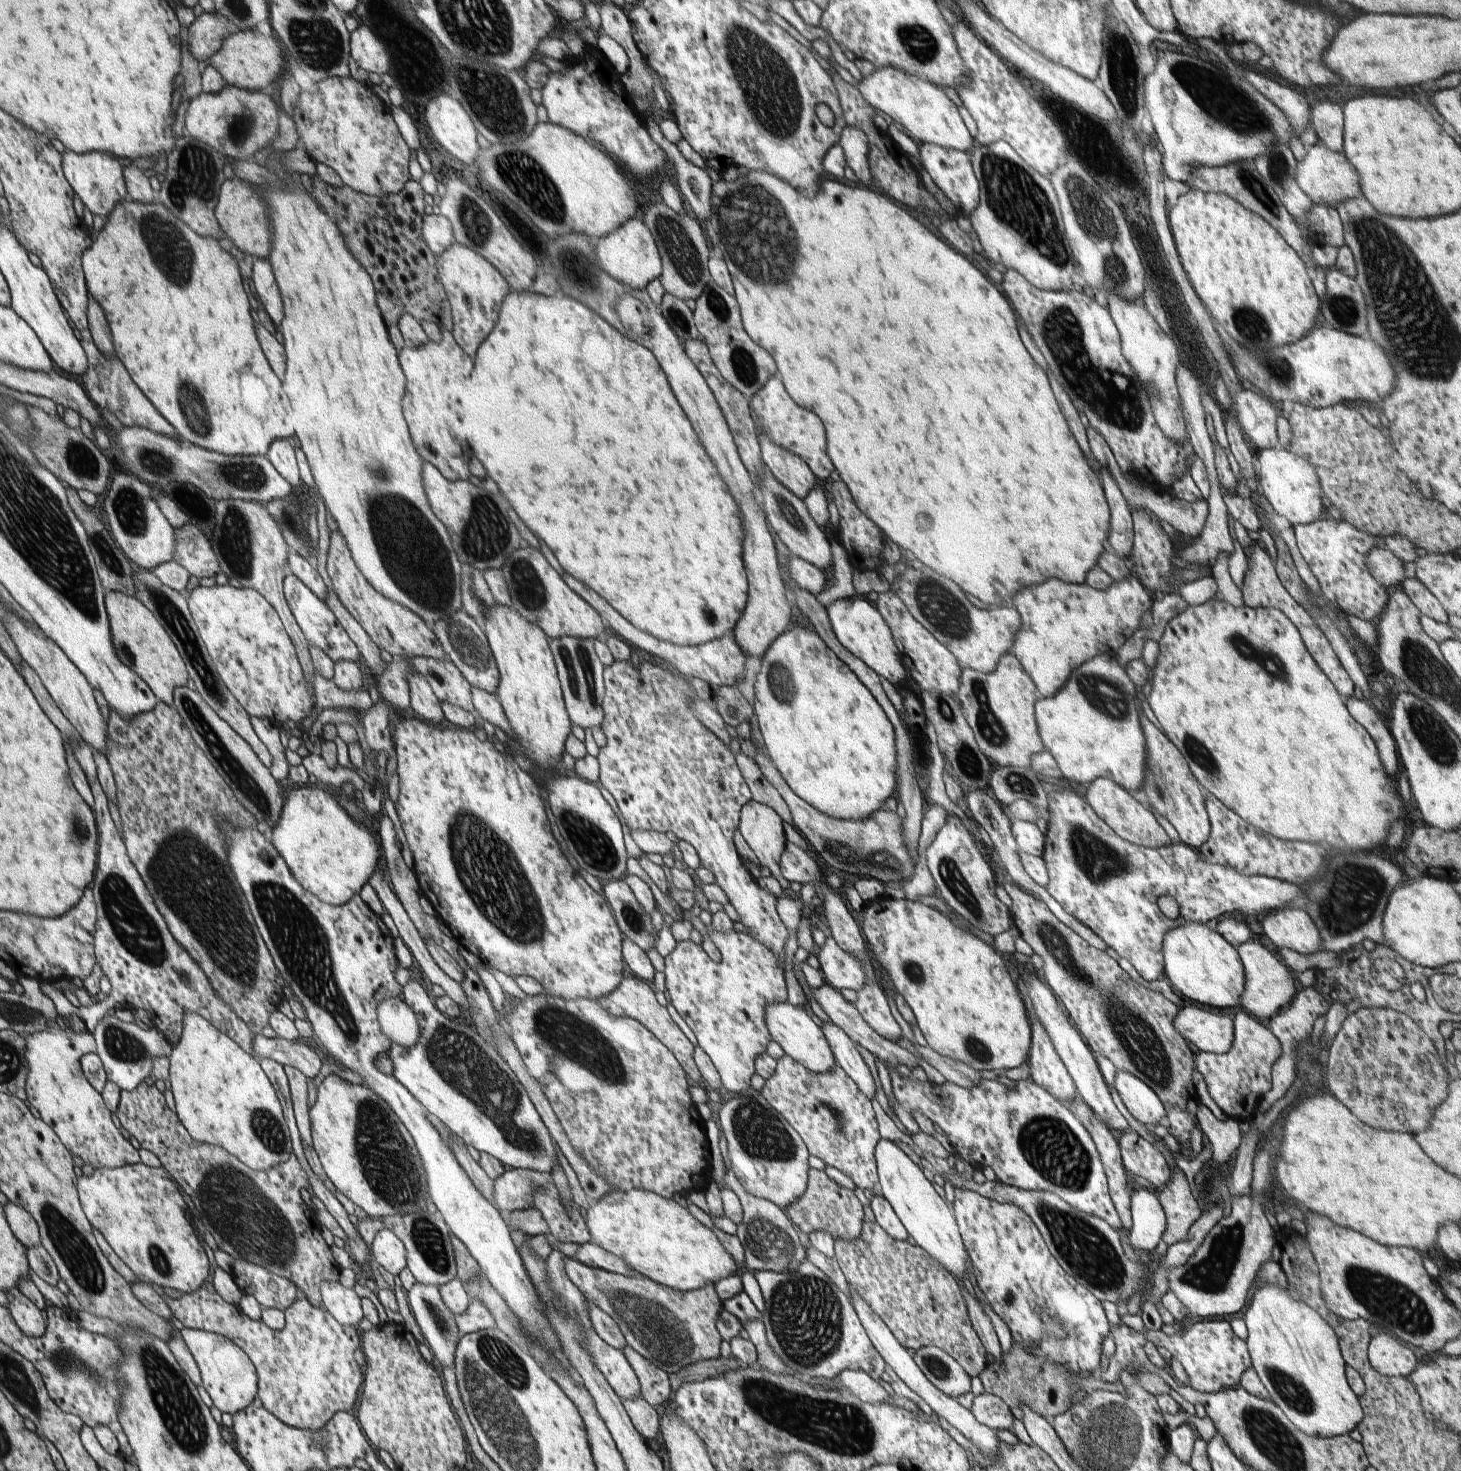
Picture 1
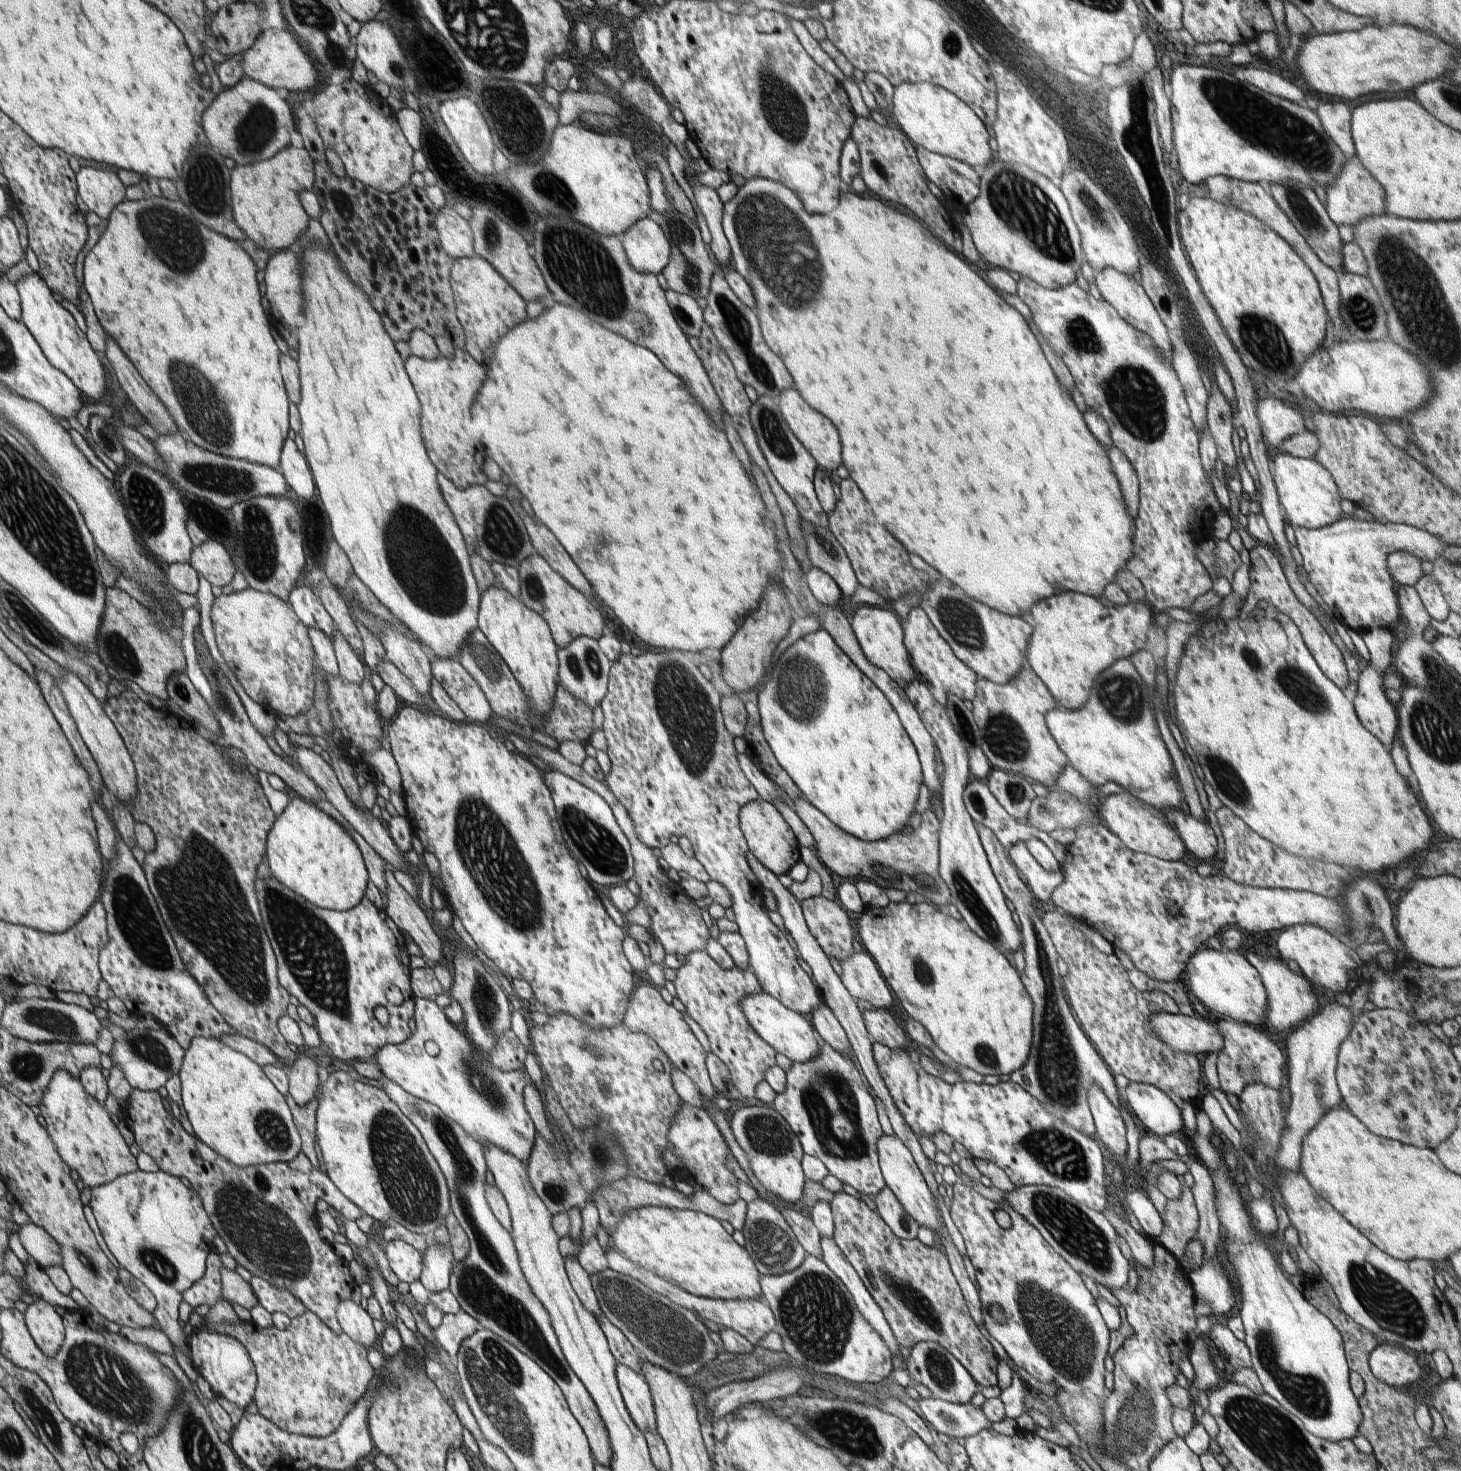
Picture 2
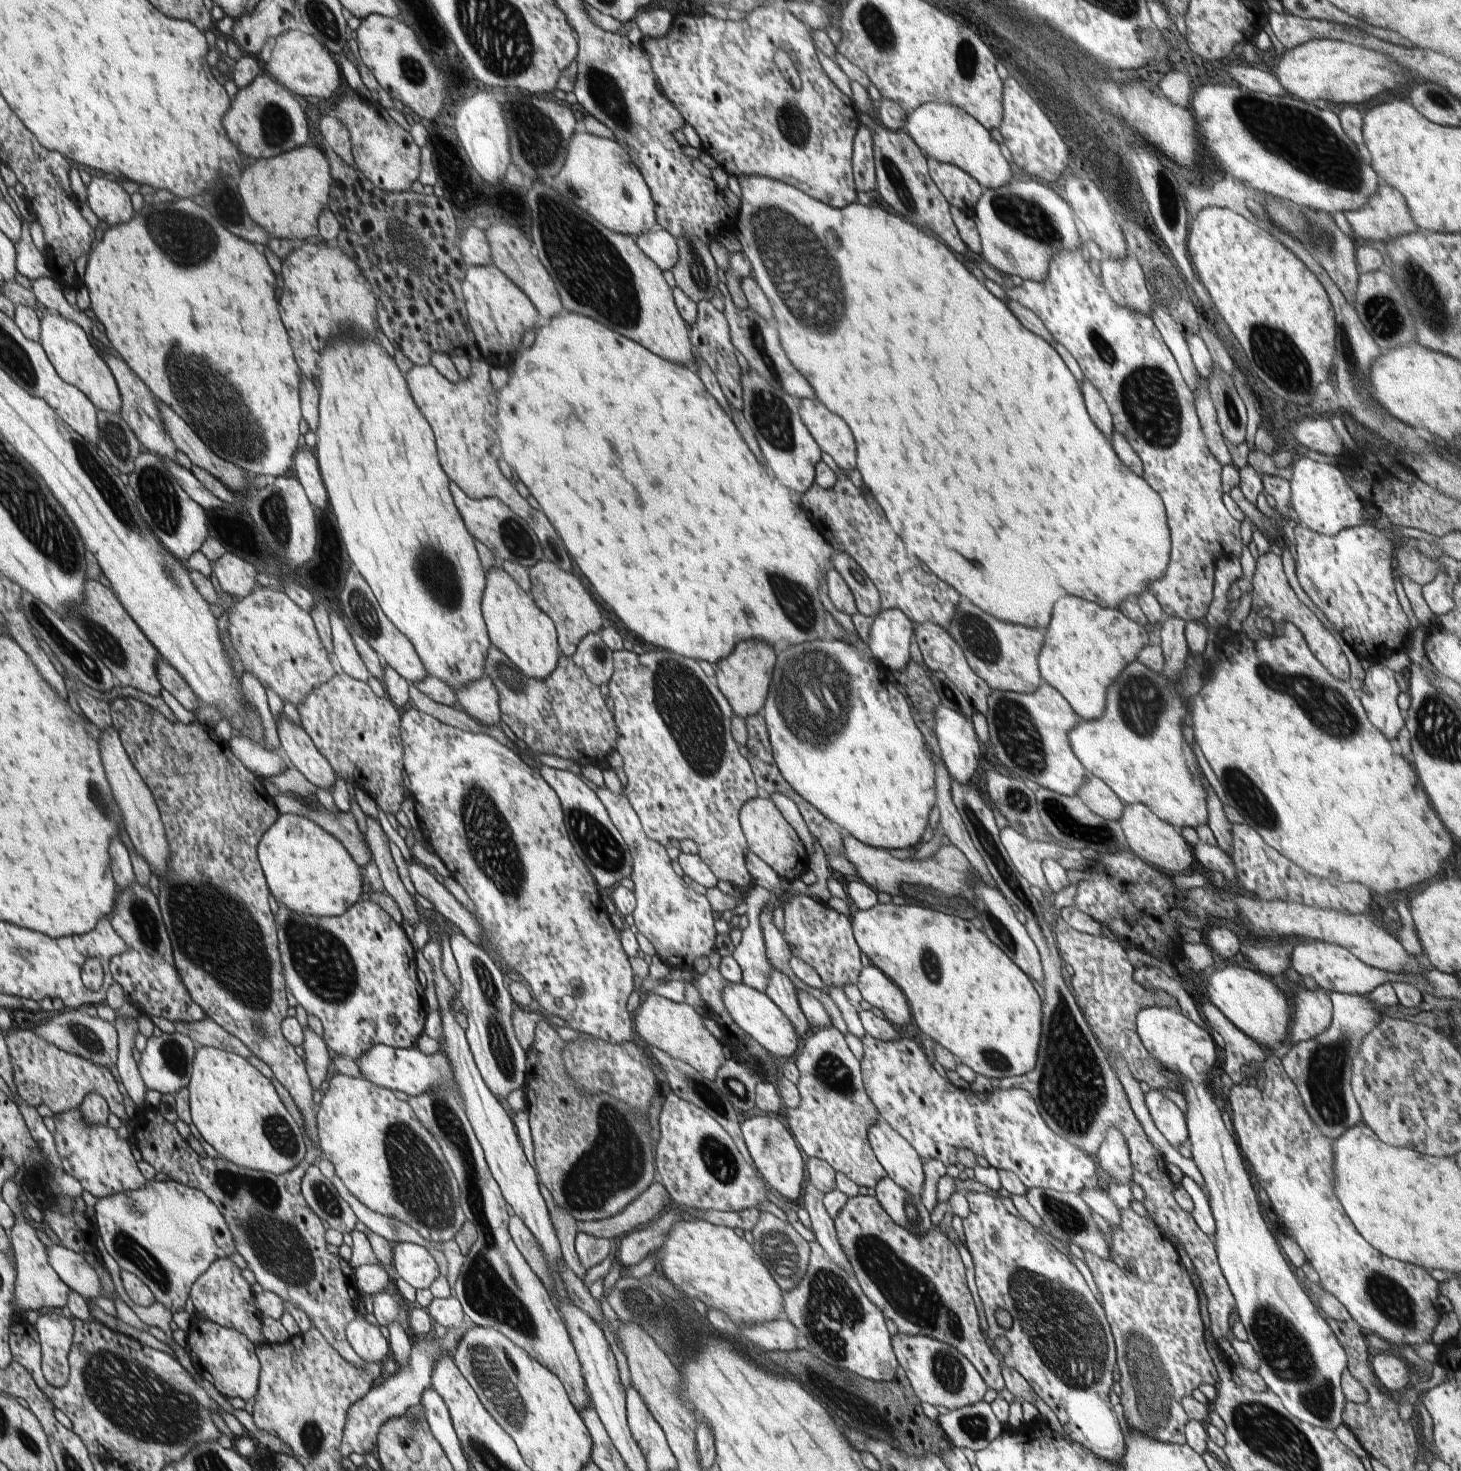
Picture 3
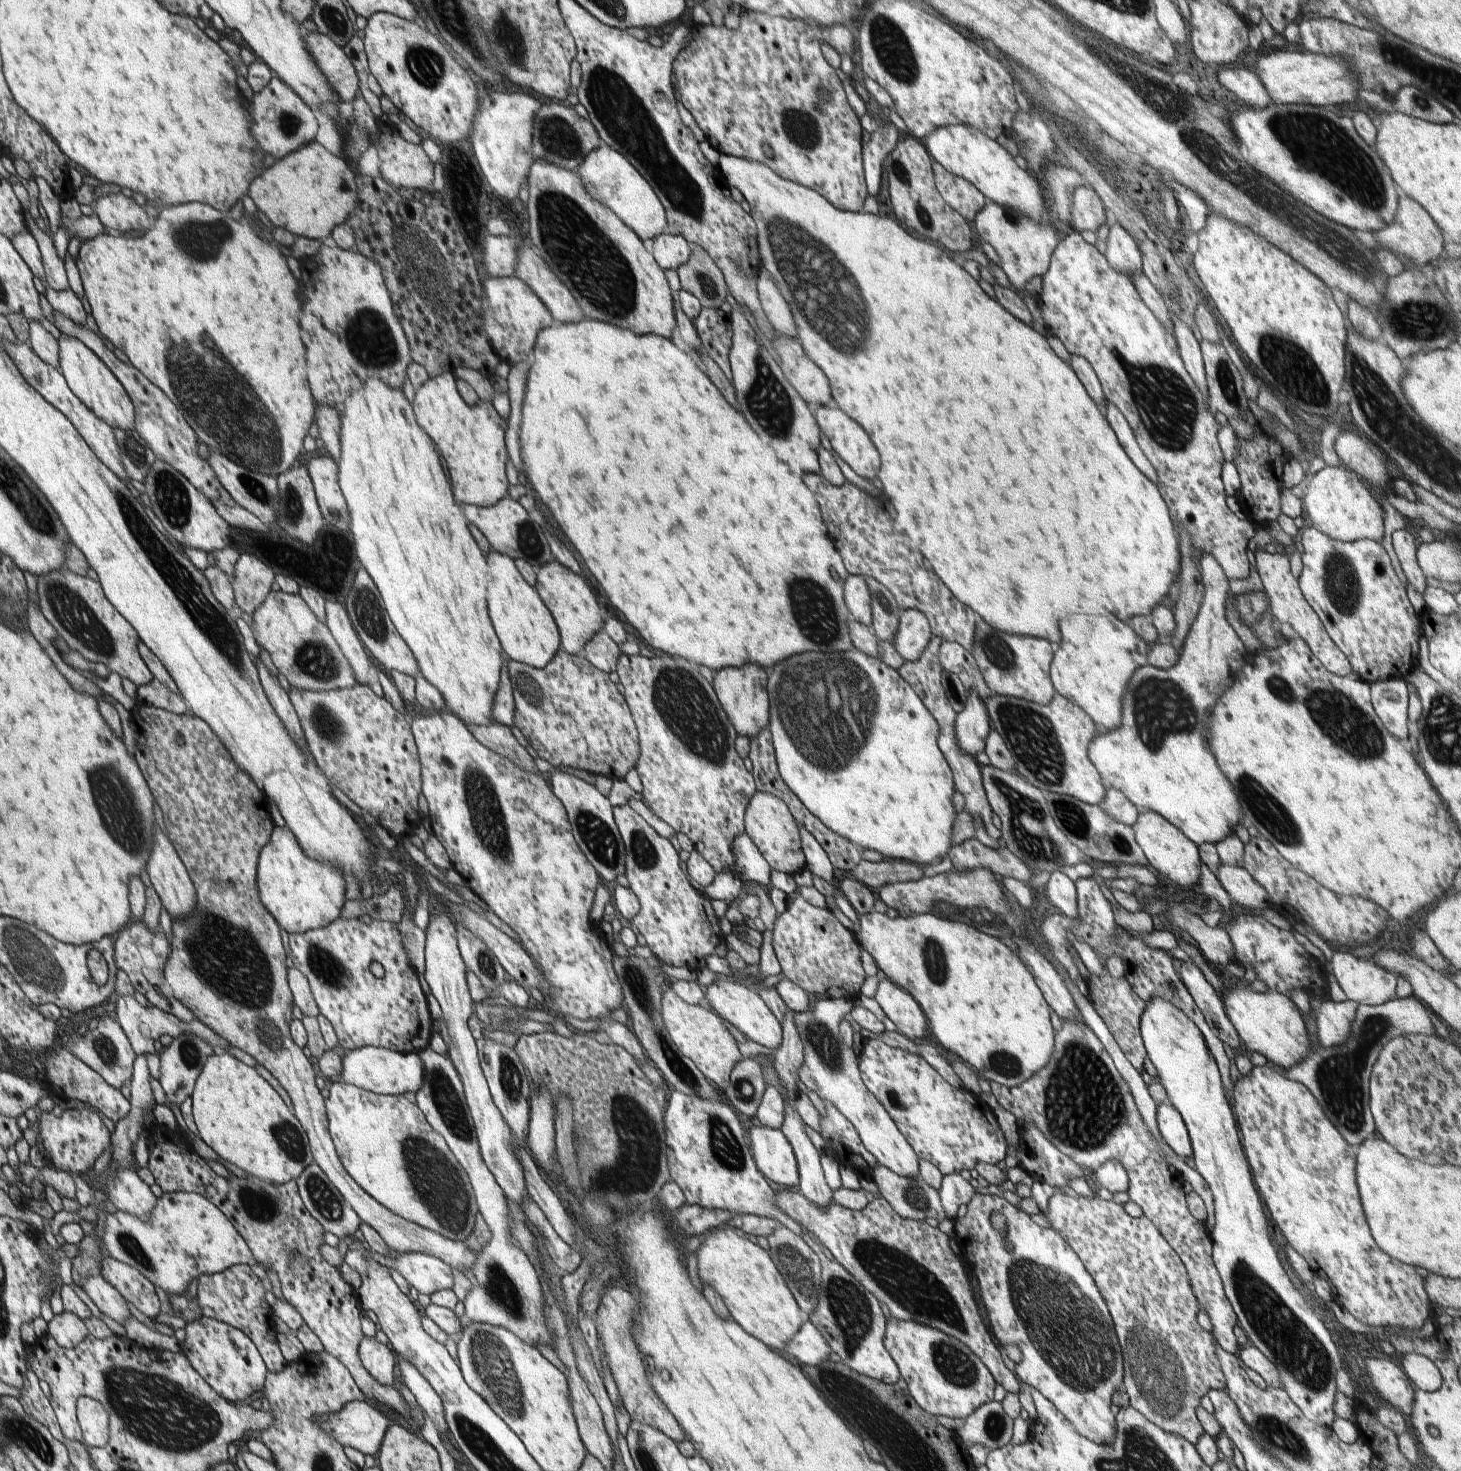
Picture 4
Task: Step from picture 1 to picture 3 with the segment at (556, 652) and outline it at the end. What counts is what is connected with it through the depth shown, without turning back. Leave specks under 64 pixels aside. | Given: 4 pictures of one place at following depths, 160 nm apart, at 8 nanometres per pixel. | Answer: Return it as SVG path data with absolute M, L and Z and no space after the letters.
M600 633L590 634L578 644L572 662L589 676L590 682L601 686L611 680L613 674L614 652L602 642Z

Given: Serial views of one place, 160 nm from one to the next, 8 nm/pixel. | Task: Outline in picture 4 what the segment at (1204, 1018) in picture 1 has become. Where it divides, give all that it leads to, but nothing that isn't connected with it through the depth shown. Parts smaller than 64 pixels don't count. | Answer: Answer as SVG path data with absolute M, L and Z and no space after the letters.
M1152 998L1140 1020L1140 1034L1147 1056L1158 1071L1160 1083L1168 1093L1170 1104L1180 1112L1188 1130L1195 1170L1208 1184L1214 1198L1214 1229L1210 1232L1213 1241L1213 1264L1216 1266L1228 1301L1236 1314L1240 1327L1248 1341L1258 1348L1278 1370L1282 1390L1307 1420L1322 1427L1331 1428L1335 1421L1334 1402L1336 1402L1336 1374L1342 1367L1335 1336L1328 1331L1321 1316L1312 1310L1302 1292L1294 1286L1284 1270L1280 1256L1272 1243L1270 1232L1262 1208L1258 1190L1254 1188L1253 1174L1249 1168L1238 1135L1236 1120L1226 1100L1225 1089L1217 1063L1210 1053L1202 1032L1182 1010L1162 998Z

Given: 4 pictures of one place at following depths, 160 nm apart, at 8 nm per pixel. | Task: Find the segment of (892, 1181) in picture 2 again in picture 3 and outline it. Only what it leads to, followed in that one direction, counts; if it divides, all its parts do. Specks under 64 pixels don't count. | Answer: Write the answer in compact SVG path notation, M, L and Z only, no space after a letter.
M878 1115L878 1120L868 1128L868 1140L874 1155L880 1165L886 1170L887 1177L894 1180L894 1184L898 1184L900 1188L904 1188L906 1192L910 1192L912 1196L921 1196L924 1188L925 1175L922 1169L924 1161L920 1159L918 1152L910 1146L910 1144L890 1127Z

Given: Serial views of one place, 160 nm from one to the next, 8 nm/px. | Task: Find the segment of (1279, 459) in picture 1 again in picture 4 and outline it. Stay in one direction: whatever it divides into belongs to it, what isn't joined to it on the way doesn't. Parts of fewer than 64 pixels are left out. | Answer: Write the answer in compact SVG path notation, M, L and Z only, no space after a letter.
M1325 466L1308 479L1304 498L1300 498L1303 511L1312 520L1312 527L1326 536L1341 541L1354 542L1368 538L1381 542L1384 538L1384 512L1378 500L1370 494L1368 486L1353 471L1339 466Z

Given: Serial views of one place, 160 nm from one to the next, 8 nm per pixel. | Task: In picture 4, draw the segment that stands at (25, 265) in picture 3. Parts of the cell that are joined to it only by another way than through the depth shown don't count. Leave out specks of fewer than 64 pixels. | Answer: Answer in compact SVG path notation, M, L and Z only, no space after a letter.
M26 210L24 212L25 221L28 222L30 234L32 234L36 244L40 250L40 258L44 266L44 276L46 276L46 284L56 291L67 291L69 289L69 281L66 275L65 262L58 256L52 237L48 236L38 228L36 222Z

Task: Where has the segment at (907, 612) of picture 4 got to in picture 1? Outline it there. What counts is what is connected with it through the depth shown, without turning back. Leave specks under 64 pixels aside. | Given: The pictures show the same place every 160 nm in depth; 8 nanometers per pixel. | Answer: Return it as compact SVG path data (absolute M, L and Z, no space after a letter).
M857 596L848 597L837 600L826 610L838 640L854 656L857 656L867 667L877 672L882 678L886 678L895 687L907 685L907 668L903 665L903 658L892 636L891 628L872 602Z

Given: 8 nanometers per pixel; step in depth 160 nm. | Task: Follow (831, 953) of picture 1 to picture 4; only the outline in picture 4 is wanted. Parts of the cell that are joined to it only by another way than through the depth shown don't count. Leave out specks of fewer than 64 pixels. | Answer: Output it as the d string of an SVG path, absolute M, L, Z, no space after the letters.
M879 980L874 999L886 1017L896 1025L899 1033L912 1041L914 1038L932 1041L928 1020L922 1008L906 990L893 984L890 980Z

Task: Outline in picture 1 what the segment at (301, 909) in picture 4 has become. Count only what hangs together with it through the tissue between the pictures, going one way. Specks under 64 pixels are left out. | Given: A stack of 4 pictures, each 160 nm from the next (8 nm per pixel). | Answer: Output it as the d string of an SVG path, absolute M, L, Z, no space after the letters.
M308 784L288 794L279 822L269 831L293 877L326 904L340 906L359 894L378 862L376 838L349 815L334 794Z

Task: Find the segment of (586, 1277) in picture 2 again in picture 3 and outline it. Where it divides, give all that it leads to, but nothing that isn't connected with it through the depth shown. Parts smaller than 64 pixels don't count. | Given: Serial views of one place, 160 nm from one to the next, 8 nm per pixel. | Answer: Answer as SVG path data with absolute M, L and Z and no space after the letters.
M541 1182L540 1189L542 1196L545 1197L546 1204L549 1205L550 1217L553 1218L554 1228L557 1229L558 1241L561 1242L563 1260L580 1280L584 1280L588 1270L582 1266L575 1250L575 1239L578 1233L576 1230L577 1221L568 1210L560 1208L560 1206L554 1202L550 1190L548 1190L546 1186L542 1186Z

